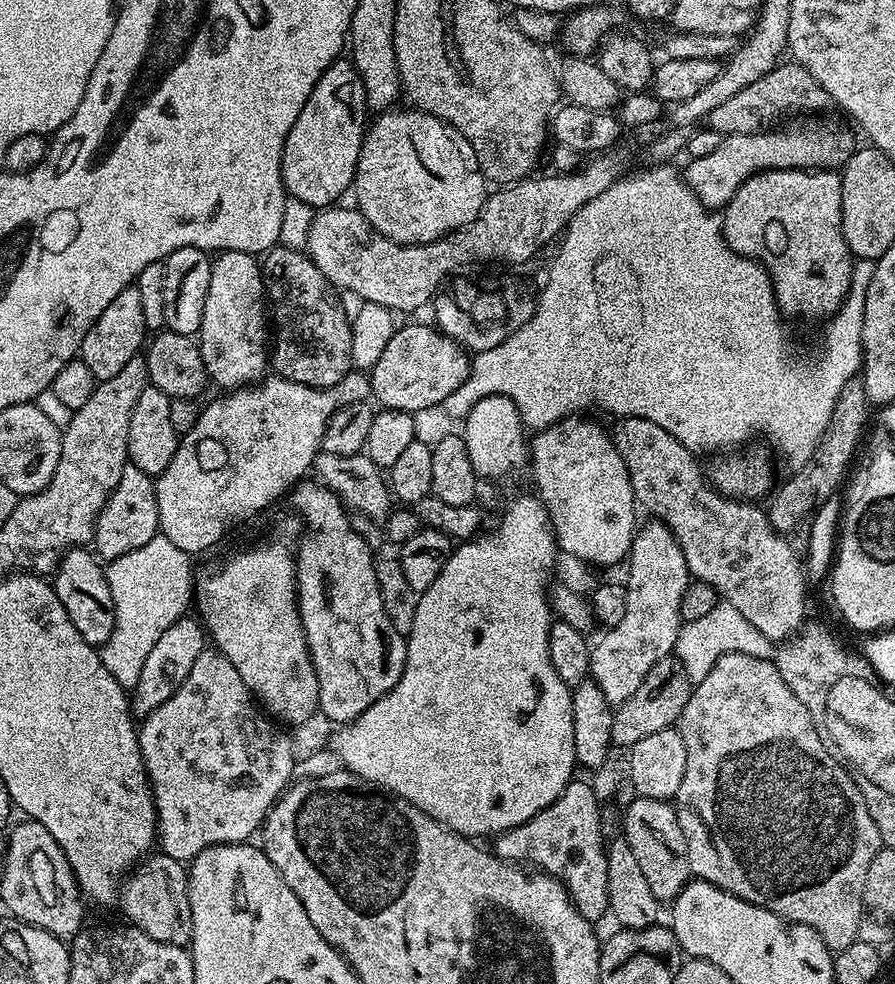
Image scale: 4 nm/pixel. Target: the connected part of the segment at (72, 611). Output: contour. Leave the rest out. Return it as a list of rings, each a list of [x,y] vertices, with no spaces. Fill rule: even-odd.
[[[87,547],[71,548],[65,552],[50,580],[70,622],[74,622],[78,634],[82,634],[82,638],[86,638],[86,642],[93,646],[103,646],[114,630],[110,582],[106,582],[104,569],[105,565]]]

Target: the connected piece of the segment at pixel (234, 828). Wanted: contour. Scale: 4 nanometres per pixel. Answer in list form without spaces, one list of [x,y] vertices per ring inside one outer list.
[[[206,650],[198,654],[186,682],[162,706],[143,717],[138,728],[140,753],[156,803],[158,848],[163,855],[190,862],[210,846],[242,844],[261,831],[273,804],[284,795],[296,771],[298,757],[292,749],[292,738],[283,730],[275,719],[265,715],[238,670],[221,652]]]

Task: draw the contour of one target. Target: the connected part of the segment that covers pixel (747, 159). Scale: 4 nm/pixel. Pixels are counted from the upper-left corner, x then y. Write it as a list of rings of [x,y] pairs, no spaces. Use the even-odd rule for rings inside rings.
[[[812,114],[807,118],[796,118],[788,122],[793,124],[785,123],[771,130],[723,137],[714,154],[687,161],[688,169],[683,169],[682,172],[684,183],[704,203],[705,208],[720,210],[730,202],[730,198],[734,198],[742,182],[759,172],[769,172],[775,168],[839,169],[852,157],[858,147],[858,141],[852,137],[852,132],[846,125],[839,124],[836,120],[820,119],[824,118]]]

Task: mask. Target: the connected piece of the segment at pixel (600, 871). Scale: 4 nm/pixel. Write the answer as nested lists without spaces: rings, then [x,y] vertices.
[[[573,778],[546,810],[495,837],[495,855],[509,862],[535,866],[555,876],[568,891],[576,908],[587,920],[596,922],[608,907],[608,849],[602,819],[602,803],[596,792],[580,778]]]

